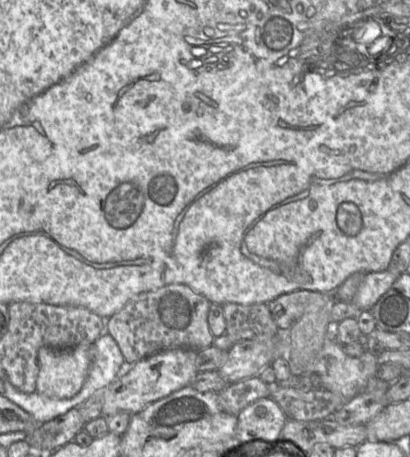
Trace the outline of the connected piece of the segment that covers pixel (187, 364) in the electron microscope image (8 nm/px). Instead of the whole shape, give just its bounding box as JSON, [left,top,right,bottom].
[102,349,199,418]

